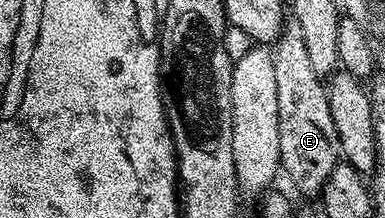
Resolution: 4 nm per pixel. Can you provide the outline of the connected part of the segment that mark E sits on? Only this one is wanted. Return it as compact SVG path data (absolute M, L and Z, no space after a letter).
M294 23L285 24L284 32L274 43L274 79L278 83L278 143L283 172L288 172L288 177L296 184L298 192L319 194L328 182L330 171L334 171L338 164L336 128L330 115L328 95L322 84L321 74L314 71L306 56L306 43L302 43L302 27Z

